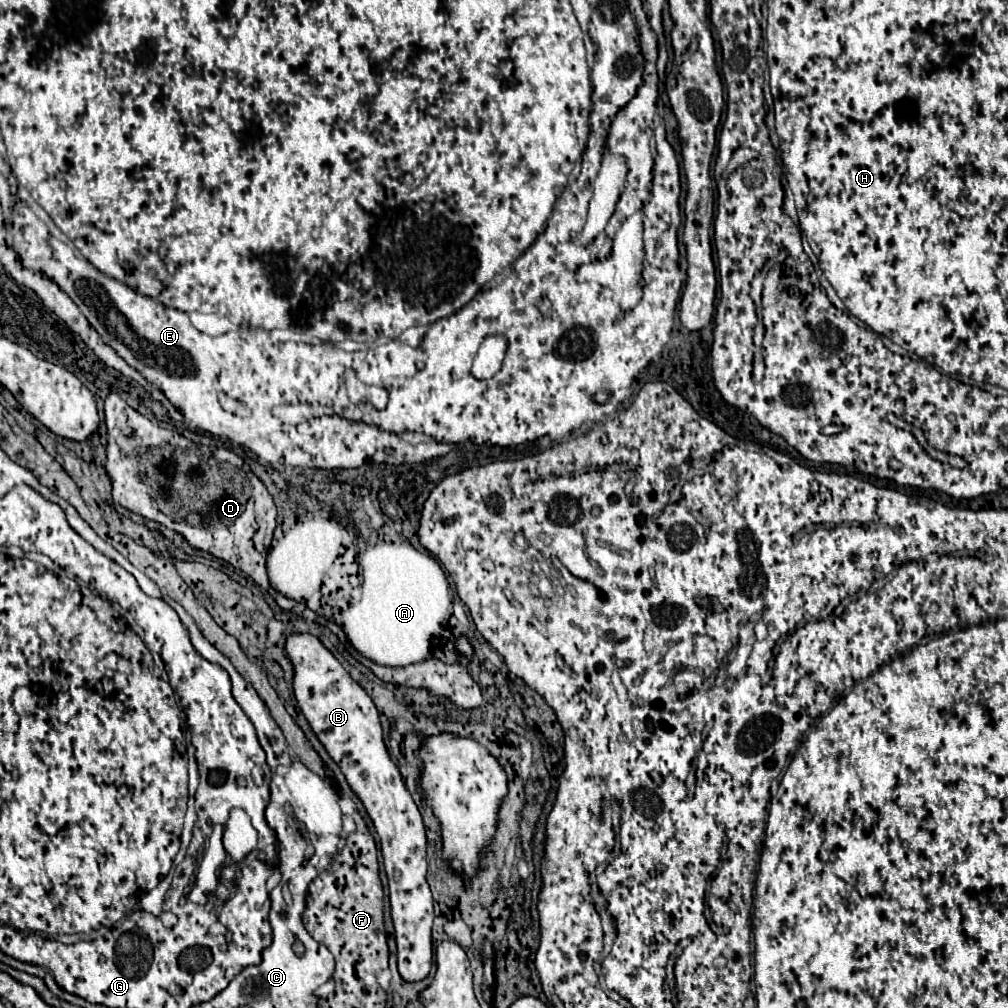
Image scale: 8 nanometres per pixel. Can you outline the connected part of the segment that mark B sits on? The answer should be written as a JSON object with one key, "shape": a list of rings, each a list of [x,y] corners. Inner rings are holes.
{"shape":[[[291,635],[287,639],[287,653],[295,667],[295,697],[309,721],[311,729],[341,767],[353,793],[365,805],[379,835],[383,865],[389,877],[391,917],[397,941],[397,967],[407,983],[423,981],[431,971],[433,961],[433,897],[427,883],[427,837],[421,813],[405,787],[405,781],[391,761],[383,741],[379,711],[373,699],[355,683],[343,665],[331,655],[329,649],[313,635]],[[393,871],[401,871],[401,879],[393,879]]]}

